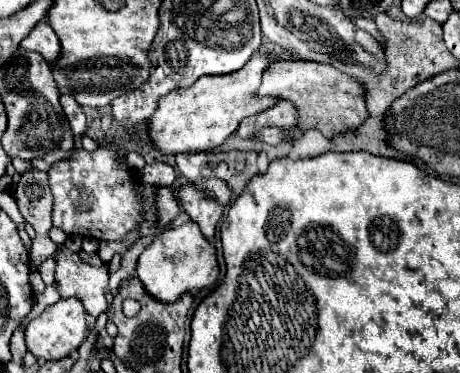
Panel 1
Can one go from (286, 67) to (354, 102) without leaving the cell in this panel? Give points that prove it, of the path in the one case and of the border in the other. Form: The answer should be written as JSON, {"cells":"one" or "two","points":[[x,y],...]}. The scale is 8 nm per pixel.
{"cells":"one","points":[[304,72]]}

